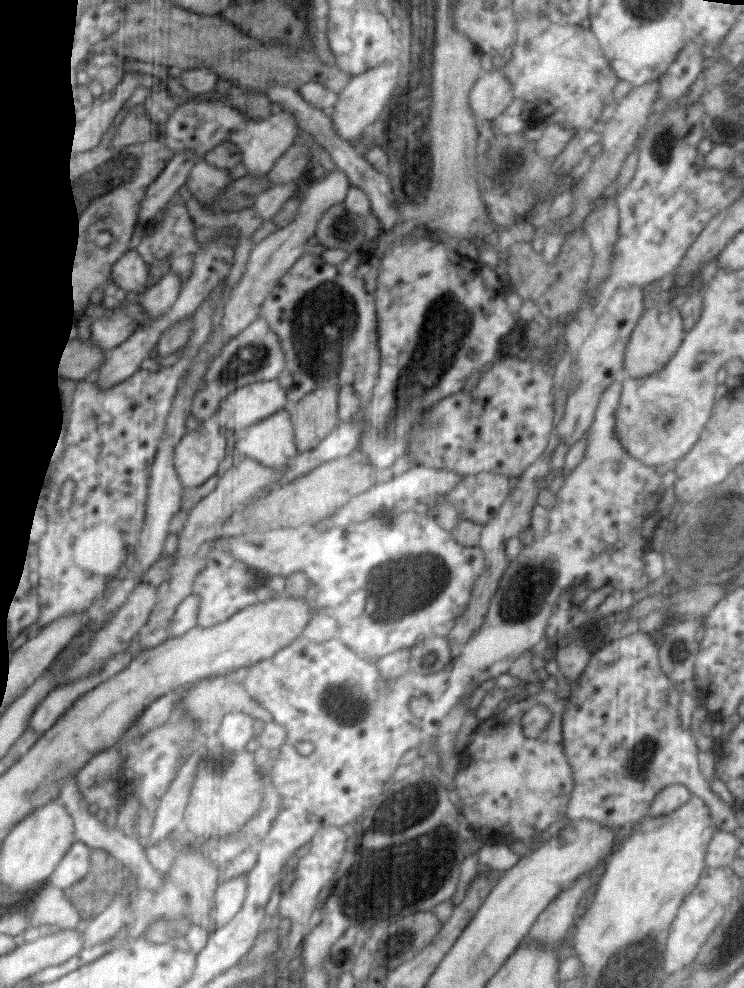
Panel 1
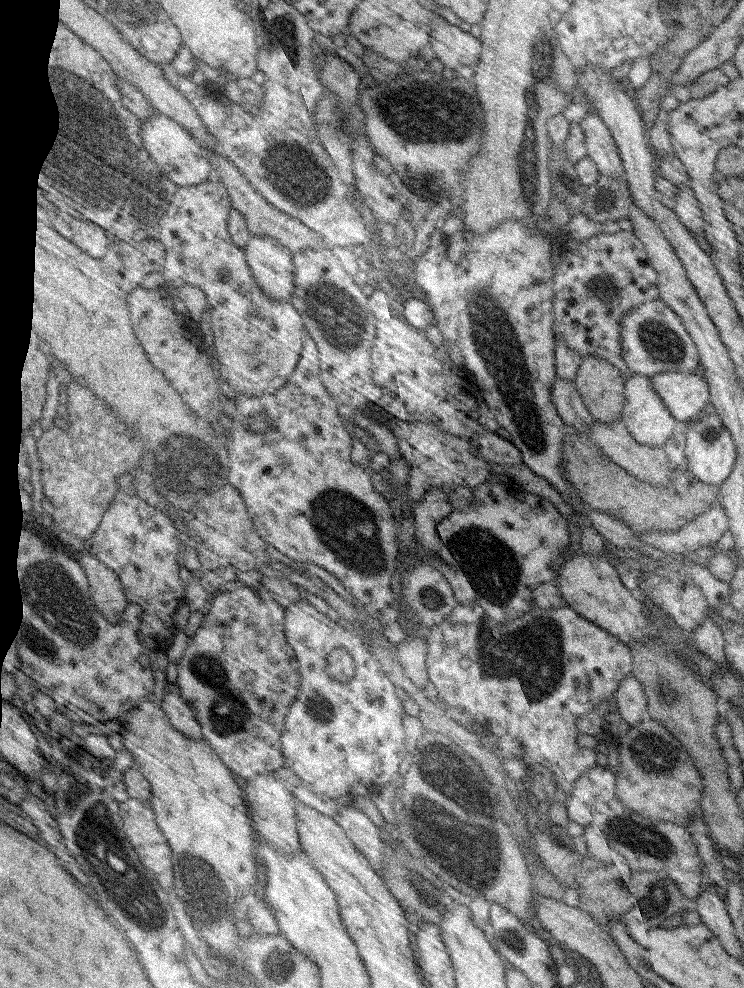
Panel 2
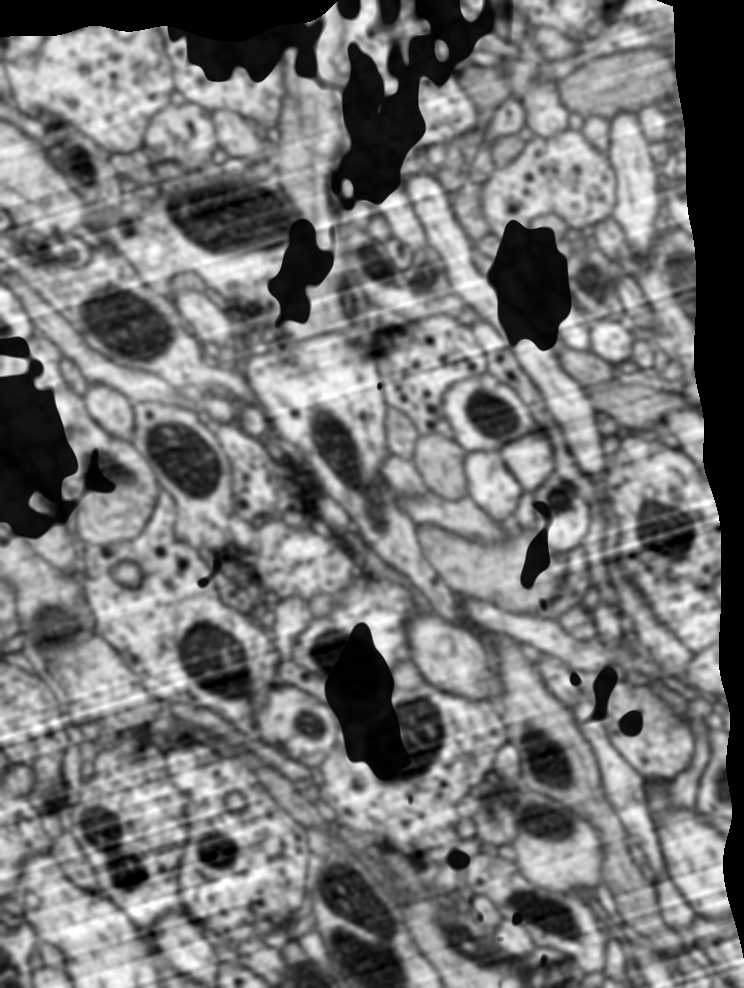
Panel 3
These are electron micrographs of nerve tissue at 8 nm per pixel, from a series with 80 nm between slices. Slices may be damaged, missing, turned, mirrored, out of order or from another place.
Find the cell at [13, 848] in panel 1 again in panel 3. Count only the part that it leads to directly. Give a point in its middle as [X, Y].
[708, 872]

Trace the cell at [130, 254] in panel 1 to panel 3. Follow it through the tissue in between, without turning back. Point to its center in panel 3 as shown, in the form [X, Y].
[611, 342]

